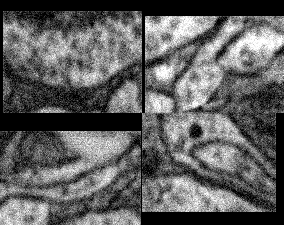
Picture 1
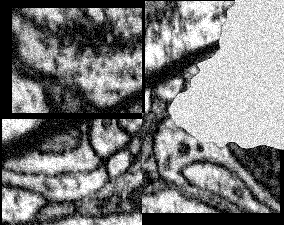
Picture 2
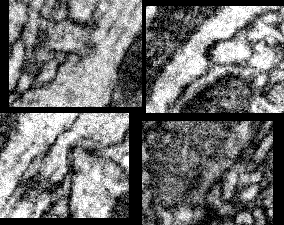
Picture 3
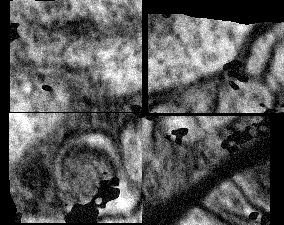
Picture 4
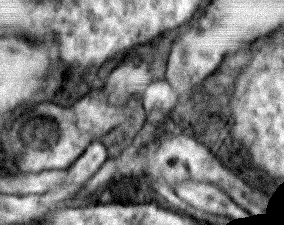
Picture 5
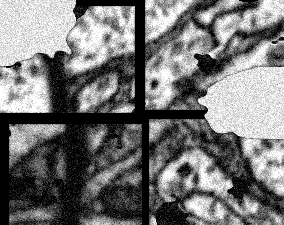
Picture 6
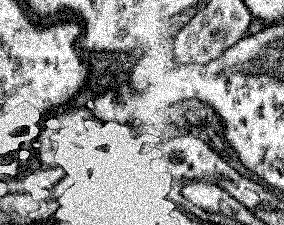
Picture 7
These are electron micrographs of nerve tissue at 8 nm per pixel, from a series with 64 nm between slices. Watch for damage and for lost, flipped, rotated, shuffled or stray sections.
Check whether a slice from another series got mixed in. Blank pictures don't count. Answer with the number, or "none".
3

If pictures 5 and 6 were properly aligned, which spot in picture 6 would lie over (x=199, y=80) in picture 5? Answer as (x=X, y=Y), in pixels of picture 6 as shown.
(x=189, y=80)

